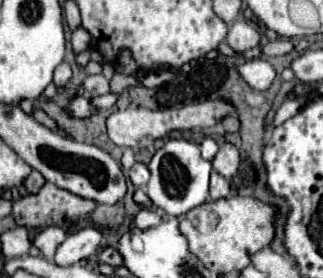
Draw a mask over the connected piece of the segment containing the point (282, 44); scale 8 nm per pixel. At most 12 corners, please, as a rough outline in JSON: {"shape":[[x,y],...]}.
{"shape":[[277,39],[261,46],[262,55],[292,52],[290,39]]}

